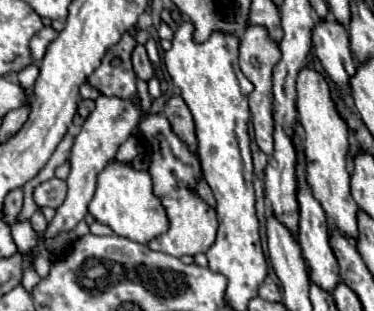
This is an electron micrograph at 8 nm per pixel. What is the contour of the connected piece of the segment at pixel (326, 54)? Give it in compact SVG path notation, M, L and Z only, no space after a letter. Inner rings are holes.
M320 20L314 28L314 52L322 62L328 78L334 82L338 96L350 96L350 78L356 74L356 62L350 52L346 28L338 22Z

